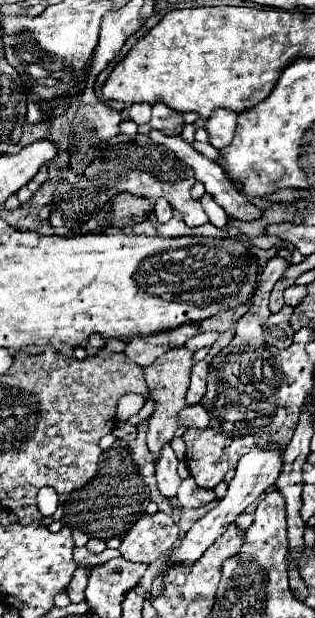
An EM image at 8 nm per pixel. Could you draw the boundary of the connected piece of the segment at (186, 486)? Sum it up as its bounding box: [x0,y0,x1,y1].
[177,476,215,508]

